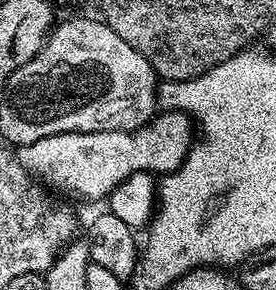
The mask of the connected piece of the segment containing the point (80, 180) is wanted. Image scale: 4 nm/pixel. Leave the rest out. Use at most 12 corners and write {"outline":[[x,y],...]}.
{"outline":[[191,119],[45,136],[17,157],[52,191],[106,199],[130,174],[172,174]]}

